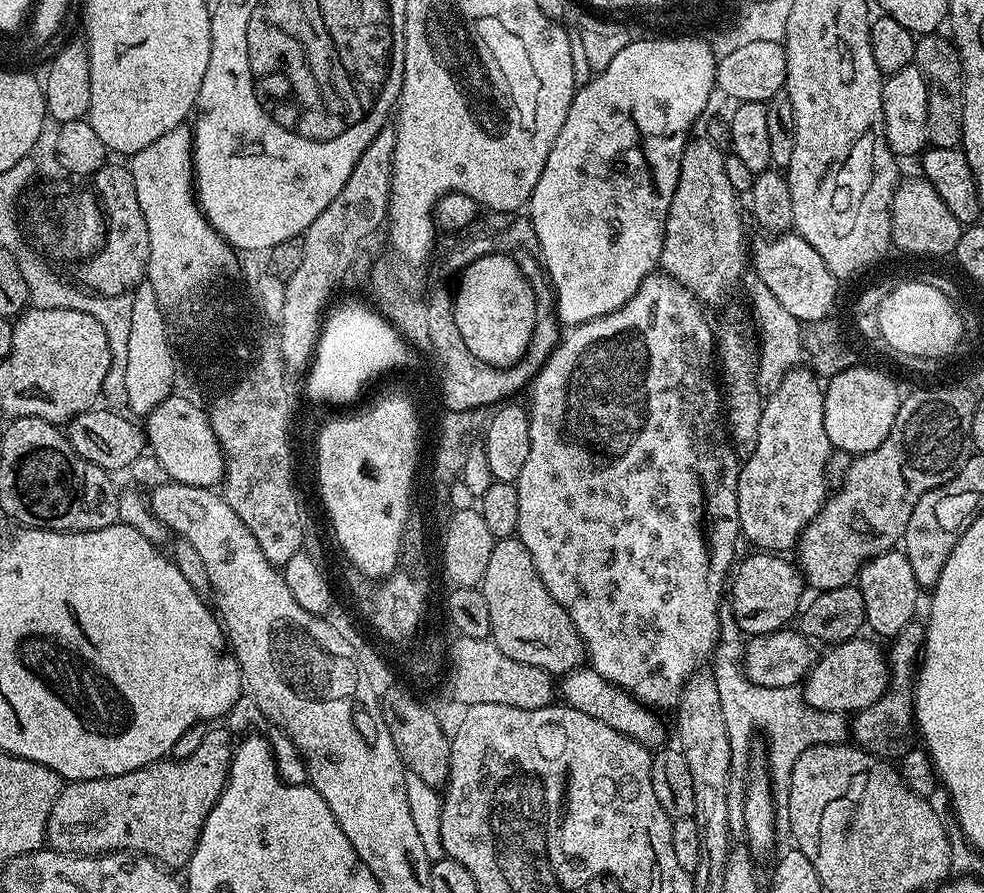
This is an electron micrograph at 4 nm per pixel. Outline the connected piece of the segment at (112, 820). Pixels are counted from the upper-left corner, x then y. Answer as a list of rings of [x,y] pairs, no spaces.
[[[220,726],[209,727],[208,733],[202,738],[202,746],[198,746],[198,750],[194,750],[188,760],[165,758],[126,774],[65,783],[48,819],[47,843],[57,852],[81,856],[135,852],[141,856],[152,857],[165,869],[183,869],[198,846],[202,826],[226,786],[228,771],[232,765],[234,739],[232,740],[226,729],[216,727]]]

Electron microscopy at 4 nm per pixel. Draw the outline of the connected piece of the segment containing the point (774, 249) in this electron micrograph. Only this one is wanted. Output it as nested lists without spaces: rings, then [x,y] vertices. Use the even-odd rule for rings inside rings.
[[[784,234],[773,244],[764,244],[756,252],[754,269],[759,278],[770,286],[777,305],[786,309],[799,322],[820,321],[836,304],[838,277],[822,262],[822,254],[801,236]]]

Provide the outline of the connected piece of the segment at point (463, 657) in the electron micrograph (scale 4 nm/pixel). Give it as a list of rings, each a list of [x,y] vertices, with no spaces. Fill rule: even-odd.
[[[462,637],[451,647],[457,652],[457,689],[470,706],[497,704],[514,706],[518,710],[538,710],[557,699],[558,684],[553,673],[526,662],[514,662],[514,658],[506,658],[502,650],[488,647],[480,637]]]

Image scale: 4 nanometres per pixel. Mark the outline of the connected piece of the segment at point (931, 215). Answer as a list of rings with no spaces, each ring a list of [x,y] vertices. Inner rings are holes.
[[[923,178],[917,180],[901,179],[896,185],[896,191],[892,193],[892,243],[898,249],[909,252],[912,256],[944,256],[955,253],[958,246],[958,238],[962,231],[962,225],[954,214],[950,214],[950,209],[946,207],[946,202],[938,198],[934,186]]]

